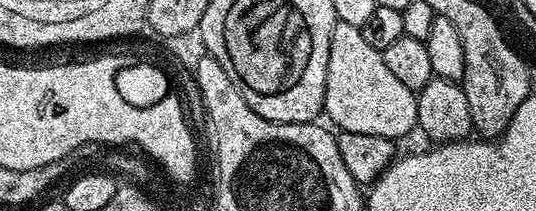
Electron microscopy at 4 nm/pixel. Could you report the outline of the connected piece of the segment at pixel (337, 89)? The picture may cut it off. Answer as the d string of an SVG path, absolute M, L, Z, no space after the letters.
M338 20L335 30L331 30L331 50L327 58L327 82L325 83L324 115L330 116L342 132L355 134L379 134L383 138L397 142L400 136L417 128L417 97L403 82L398 82L383 62L381 49L370 46L363 38L361 29L347 26L347 22Z

